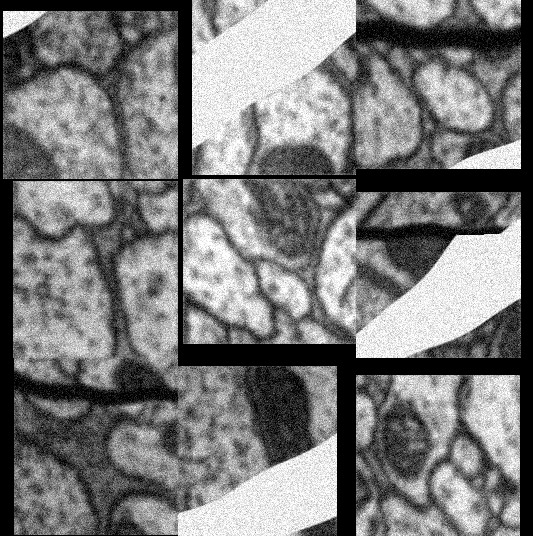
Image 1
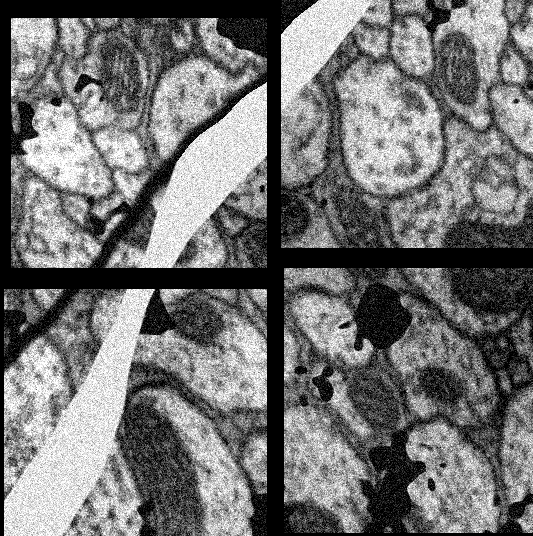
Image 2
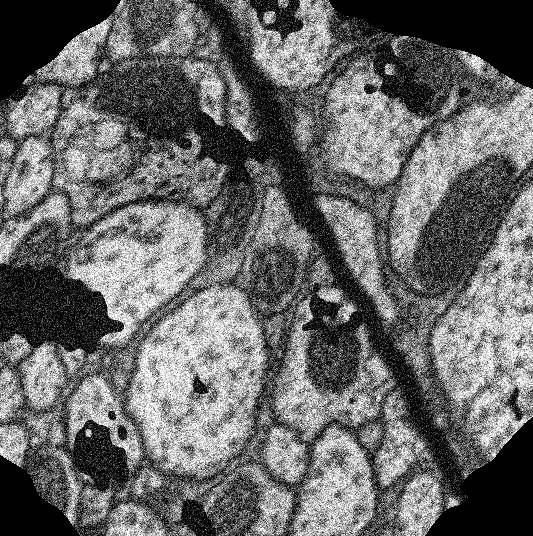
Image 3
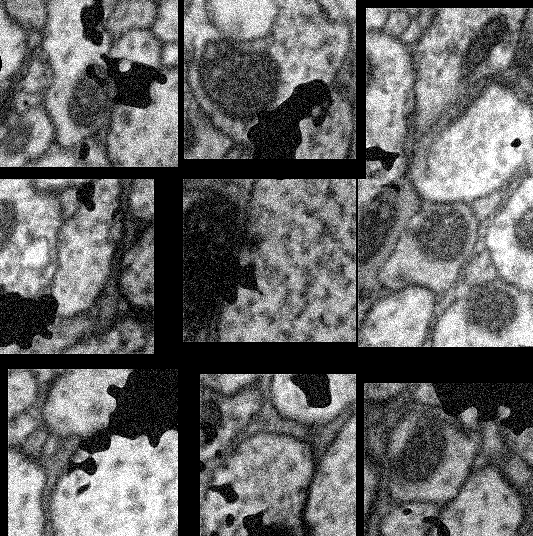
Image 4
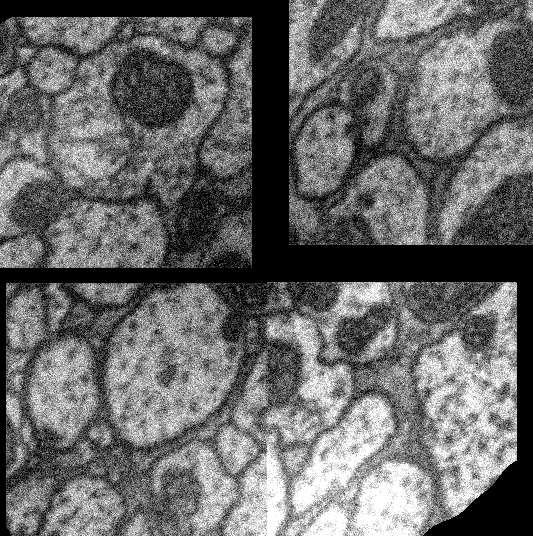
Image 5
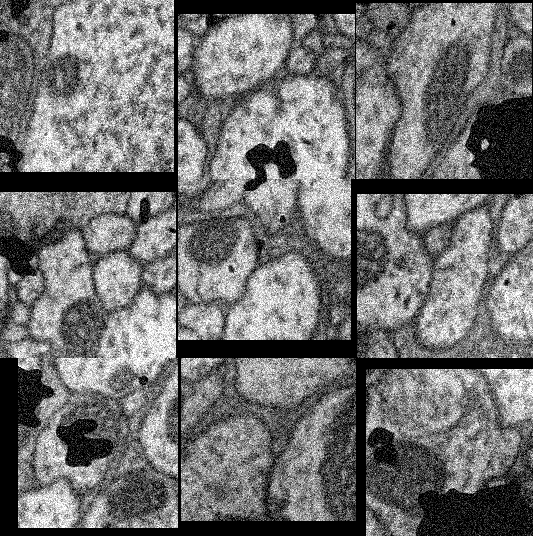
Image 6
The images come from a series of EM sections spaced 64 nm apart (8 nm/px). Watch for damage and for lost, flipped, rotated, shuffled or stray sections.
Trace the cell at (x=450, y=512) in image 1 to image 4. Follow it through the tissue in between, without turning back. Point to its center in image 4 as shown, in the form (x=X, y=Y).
(x=28, y=141)

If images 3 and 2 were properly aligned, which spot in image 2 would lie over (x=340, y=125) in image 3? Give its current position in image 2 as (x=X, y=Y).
(x=337, y=450)

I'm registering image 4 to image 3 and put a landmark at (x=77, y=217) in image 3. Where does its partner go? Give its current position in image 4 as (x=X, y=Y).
(x=94, y=137)

